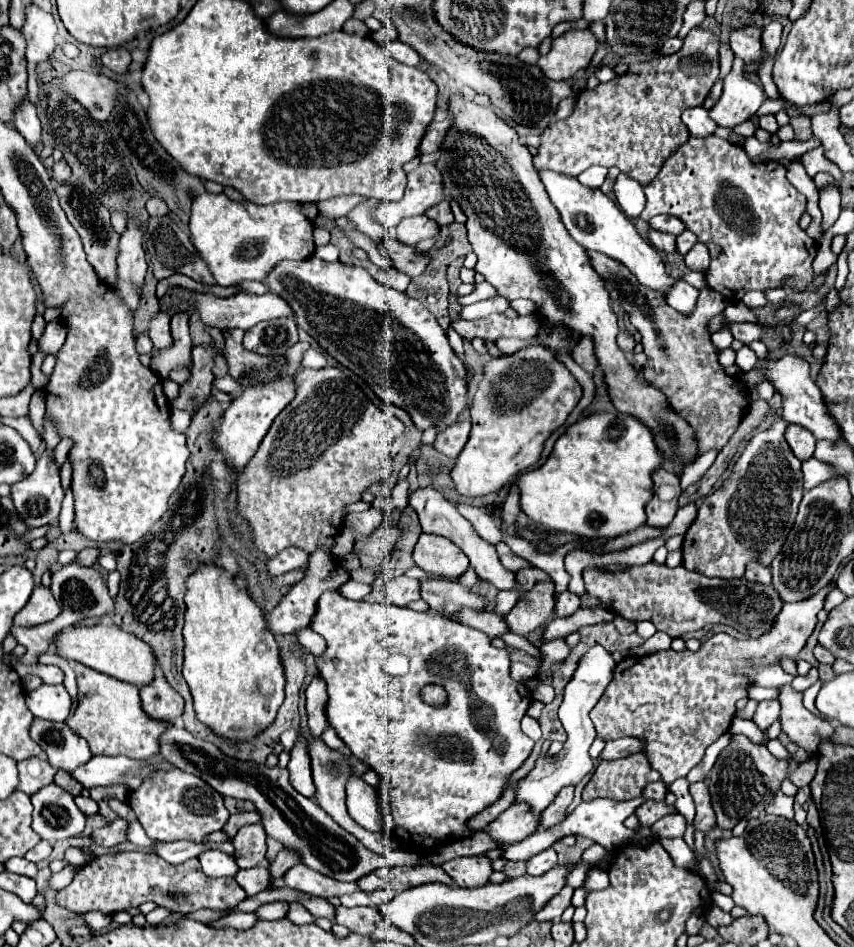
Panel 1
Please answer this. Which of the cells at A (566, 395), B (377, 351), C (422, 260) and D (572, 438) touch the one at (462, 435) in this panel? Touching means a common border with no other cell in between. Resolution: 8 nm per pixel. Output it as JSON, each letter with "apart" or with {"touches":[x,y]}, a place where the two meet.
{"A":{"touches":[469,434]},"B":{"touches":[454,423]},"C":"apart","D":"apart"}

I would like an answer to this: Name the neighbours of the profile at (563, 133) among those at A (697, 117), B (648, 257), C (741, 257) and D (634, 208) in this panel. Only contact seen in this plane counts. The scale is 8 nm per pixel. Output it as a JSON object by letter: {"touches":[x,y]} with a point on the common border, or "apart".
{"A":{"touches":[683,121]},"B":{"touches":[557,171]},"C":{"touches":[666,159]},"D":{"touches":[633,178]}}

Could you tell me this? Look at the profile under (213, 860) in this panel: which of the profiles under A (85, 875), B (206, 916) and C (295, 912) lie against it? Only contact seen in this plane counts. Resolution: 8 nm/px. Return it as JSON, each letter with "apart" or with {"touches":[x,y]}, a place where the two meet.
{"A":{"touches":[208,875]},"B":"apart","C":"apart"}

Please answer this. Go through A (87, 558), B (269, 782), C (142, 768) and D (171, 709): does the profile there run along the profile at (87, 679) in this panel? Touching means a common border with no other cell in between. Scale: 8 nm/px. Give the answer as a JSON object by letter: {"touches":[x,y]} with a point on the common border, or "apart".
{"A":"apart","B":{"touches":[159,738]},"C":{"touches":[122,755]},"D":{"touches":[147,714]}}

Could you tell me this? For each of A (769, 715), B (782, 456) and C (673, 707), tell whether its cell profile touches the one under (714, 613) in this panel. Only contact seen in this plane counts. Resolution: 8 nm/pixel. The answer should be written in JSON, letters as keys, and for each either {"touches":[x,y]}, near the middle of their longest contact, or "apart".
{"A":"apart","B":{"touches":[709,577]},"C":{"touches":[768,631]}}

